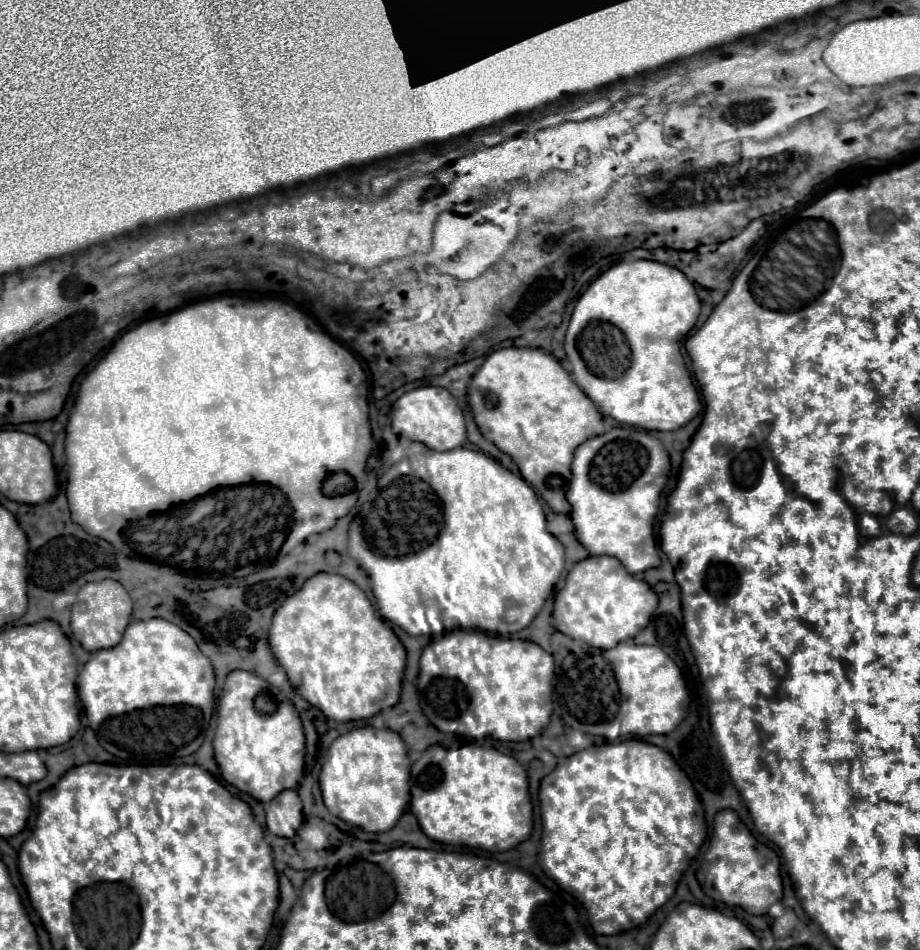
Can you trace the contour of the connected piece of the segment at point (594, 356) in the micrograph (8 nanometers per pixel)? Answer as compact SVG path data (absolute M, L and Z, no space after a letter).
M634 260L612 266L588 286L570 318L564 350L572 364L572 380L588 394L604 416L612 416L618 422L644 430L668 432L682 428L702 410L698 392L694 390L680 352L698 314L700 300L696 290L678 268L654 260Z

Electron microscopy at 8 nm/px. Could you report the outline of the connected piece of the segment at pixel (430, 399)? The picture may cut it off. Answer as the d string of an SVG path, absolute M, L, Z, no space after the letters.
M438 386L414 388L406 392L402 398L398 398L392 410L392 430L398 436L422 442L428 448L438 450L438 452L458 448L466 440L464 416L456 398L446 388L438 388Z

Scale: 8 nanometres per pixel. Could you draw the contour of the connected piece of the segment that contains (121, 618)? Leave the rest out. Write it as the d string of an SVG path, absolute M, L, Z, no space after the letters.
M88 582L88 586L80 588L78 600L72 606L70 626L80 646L92 652L116 646L122 640L130 616L132 616L132 600L124 590L124 586L120 586L120 582Z

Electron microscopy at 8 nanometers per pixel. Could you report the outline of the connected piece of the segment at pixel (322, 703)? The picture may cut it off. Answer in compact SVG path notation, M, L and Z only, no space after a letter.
M324 572L312 576L302 590L292 594L292 598L288 598L276 610L268 642L296 692L332 720L350 722L372 718L374 714L392 708L400 700L406 650L396 634L376 614L366 594L348 578Z

